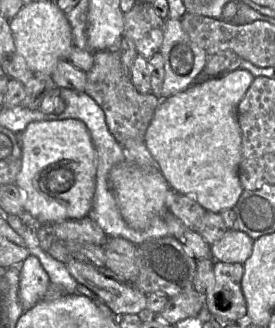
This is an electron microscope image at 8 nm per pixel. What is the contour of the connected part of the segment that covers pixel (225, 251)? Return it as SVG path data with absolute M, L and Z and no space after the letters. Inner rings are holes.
M232 228L211 245L214 261L224 263L241 263L251 256L254 240L246 233Z

